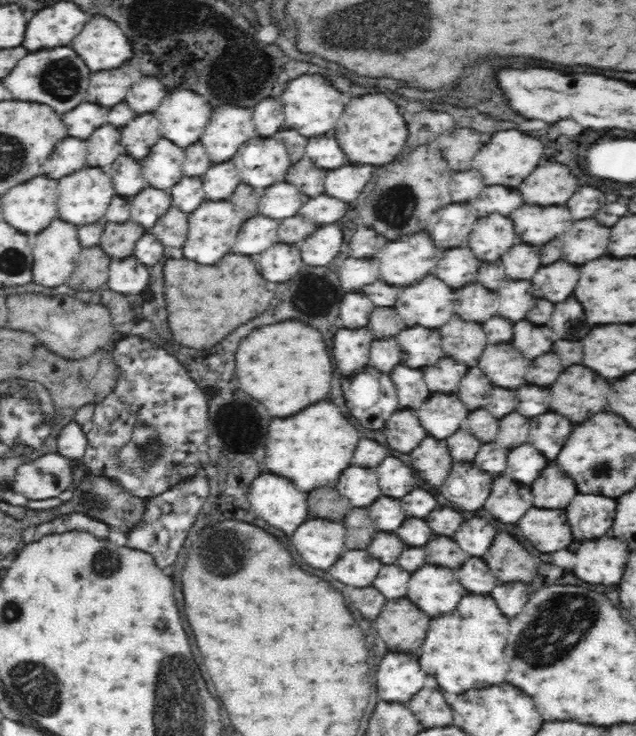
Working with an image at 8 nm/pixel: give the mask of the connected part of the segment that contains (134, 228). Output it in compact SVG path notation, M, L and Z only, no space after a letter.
M108 222L102 230L100 248L112 259L122 259L132 256L135 242L144 234L141 226L134 222Z

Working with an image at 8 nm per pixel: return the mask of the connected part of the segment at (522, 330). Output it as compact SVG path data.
M520 320L514 324L514 336L512 344L526 356L536 358L552 350L552 344L558 340L556 332L548 326L534 326L526 320Z

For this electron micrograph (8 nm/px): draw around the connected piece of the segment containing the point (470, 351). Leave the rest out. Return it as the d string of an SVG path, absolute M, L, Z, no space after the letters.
M456 316L446 326L440 326L440 334L444 356L450 356L456 362L464 362L466 366L476 366L484 346L488 344L486 332L480 324L464 322Z

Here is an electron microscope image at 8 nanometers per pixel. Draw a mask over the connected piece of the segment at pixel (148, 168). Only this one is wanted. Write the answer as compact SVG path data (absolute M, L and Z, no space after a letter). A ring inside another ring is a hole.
M160 138L152 146L152 152L144 158L142 172L152 188L166 190L180 182L182 164L184 164L184 150L174 146L170 140Z

